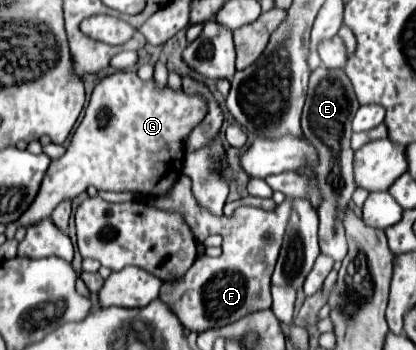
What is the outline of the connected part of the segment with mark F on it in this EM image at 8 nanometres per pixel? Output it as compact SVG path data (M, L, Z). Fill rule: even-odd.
M180 176L174 188L166 196L146 196L144 200L156 208L180 212L198 240L208 238L208 234L220 234L224 238L222 254L218 258L210 258L206 254L198 256L196 264L190 268L190 272L186 272L186 276L178 278L176 282L166 282L160 288L160 300L168 304L170 310L174 310L174 314L188 330L204 332L210 328L222 328L252 312L266 310L272 306L270 278L274 272L274 264L278 260L278 252L282 248L286 224L290 220L292 212L290 198L286 198L282 204L276 206L276 210L270 212L240 206L236 208L232 218L226 216L216 218L208 210L196 204L190 192L190 178ZM266 232L272 234L270 242L264 240Z

